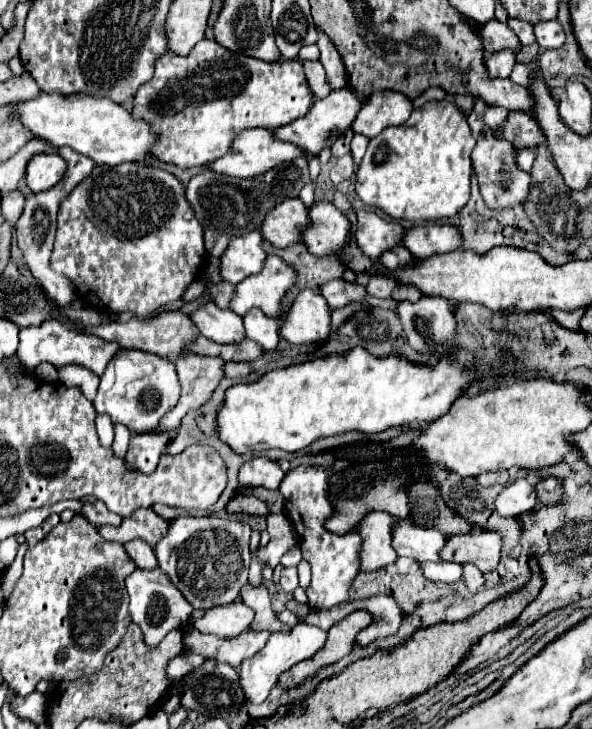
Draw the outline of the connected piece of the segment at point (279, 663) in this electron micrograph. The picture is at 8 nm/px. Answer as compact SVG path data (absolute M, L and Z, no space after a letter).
M298 623L290 633L272 633L262 651L258 651L254 657L248 657L242 661L238 675L240 675L242 691L246 693L246 701L262 703L268 697L270 689L278 683L280 673L288 671L292 665L314 655L318 649L322 649L324 641L326 641L326 631L322 631L314 625L306 625L306 623Z

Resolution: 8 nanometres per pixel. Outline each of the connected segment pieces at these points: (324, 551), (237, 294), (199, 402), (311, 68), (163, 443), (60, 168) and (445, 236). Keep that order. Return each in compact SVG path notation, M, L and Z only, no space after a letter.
M300 465L288 471L280 485L280 493L286 499L290 519L296 525L296 533L300 539L298 547L302 551L302 557L312 565L312 583L306 589L312 609L330 609L338 603L348 601L350 599L348 591L360 571L358 553L360 553L362 539L358 531L336 535L324 529L324 519L332 515L332 507L328 499L328 475L330 471L324 471L322 467Z
M268 255L258 275L250 275L236 285L230 309L236 315L246 315L246 311L258 307L266 315L276 317L282 309L282 297L294 285L294 279L296 273L290 265L276 255Z
M180 355L180 359L176 359L176 371L180 375L182 395L170 409L170 415L166 415L166 419L162 419L154 431L176 431L188 411L200 409L212 397L216 385L224 377L222 367L224 361L220 357Z
M306 61L306 81L310 83L310 91L314 91L316 99L322 99L330 93L330 85L326 83L326 71L320 61Z
M136 433L130 439L130 447L124 455L130 471L152 473L160 455L166 451L170 433Z
M36 153L26 165L26 185L32 193L54 187L66 173L66 161L58 153Z
M412 225L404 229L402 243L416 259L448 253L462 247L462 237L452 225Z

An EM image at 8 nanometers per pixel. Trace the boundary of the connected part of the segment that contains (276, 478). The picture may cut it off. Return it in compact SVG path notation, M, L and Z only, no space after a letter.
M252 455L248 461L240 465L238 471L238 481L242 485L266 487L266 489L278 489L282 477L284 471L280 469L280 465L264 455Z

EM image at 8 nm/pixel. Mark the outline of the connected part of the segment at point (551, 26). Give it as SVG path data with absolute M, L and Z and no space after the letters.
M540 21L534 25L534 35L540 49L556 49L564 45L564 31L562 25L554 21Z

